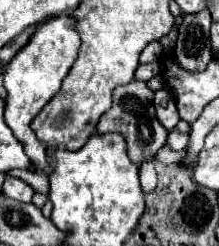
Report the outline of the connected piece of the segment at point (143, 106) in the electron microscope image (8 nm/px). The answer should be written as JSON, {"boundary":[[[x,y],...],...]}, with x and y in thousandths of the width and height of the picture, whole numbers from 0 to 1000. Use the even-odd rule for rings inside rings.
{"boundary":[[[594,329],[584,346],[539,346],[521,362],[521,411],[511,443],[475,459],[475,476],[447,500],[447,541],[557,541],[584,581],[584,630],[594,646],[639,671],[667,638],[712,630],[712,614],[758,581],[758,516],[721,492],[712,443],[703,443],[703,378],[667,354],[667,329]],[[630,346],[630,354],[612,354]]]}

